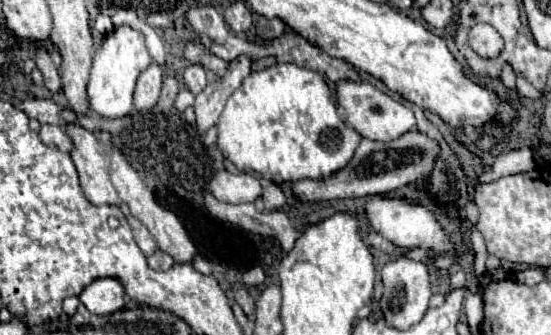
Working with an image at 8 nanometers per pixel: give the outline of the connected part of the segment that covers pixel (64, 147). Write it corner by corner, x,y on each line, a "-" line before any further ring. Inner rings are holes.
43,124
43,126
41,126
41,132
39,132
39,138
41,138
43,144
53,146
53,148
57,148
57,150
61,150
61,152
67,152
67,154
69,154
69,152
73,150
71,138
69,138
69,136
65,134
65,130
59,128
59,126

